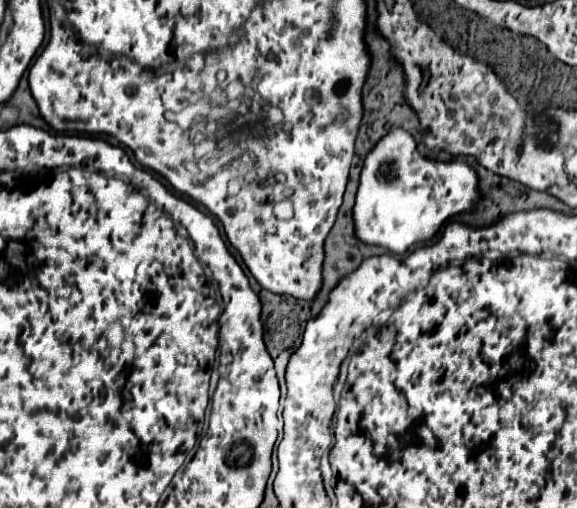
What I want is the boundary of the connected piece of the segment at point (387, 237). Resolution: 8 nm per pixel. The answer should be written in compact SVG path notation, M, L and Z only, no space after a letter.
M392 128L364 158L354 204L354 230L368 246L382 246L404 254L414 242L430 240L456 214L482 208L478 172L464 160L438 162L418 152L416 140L404 128Z

